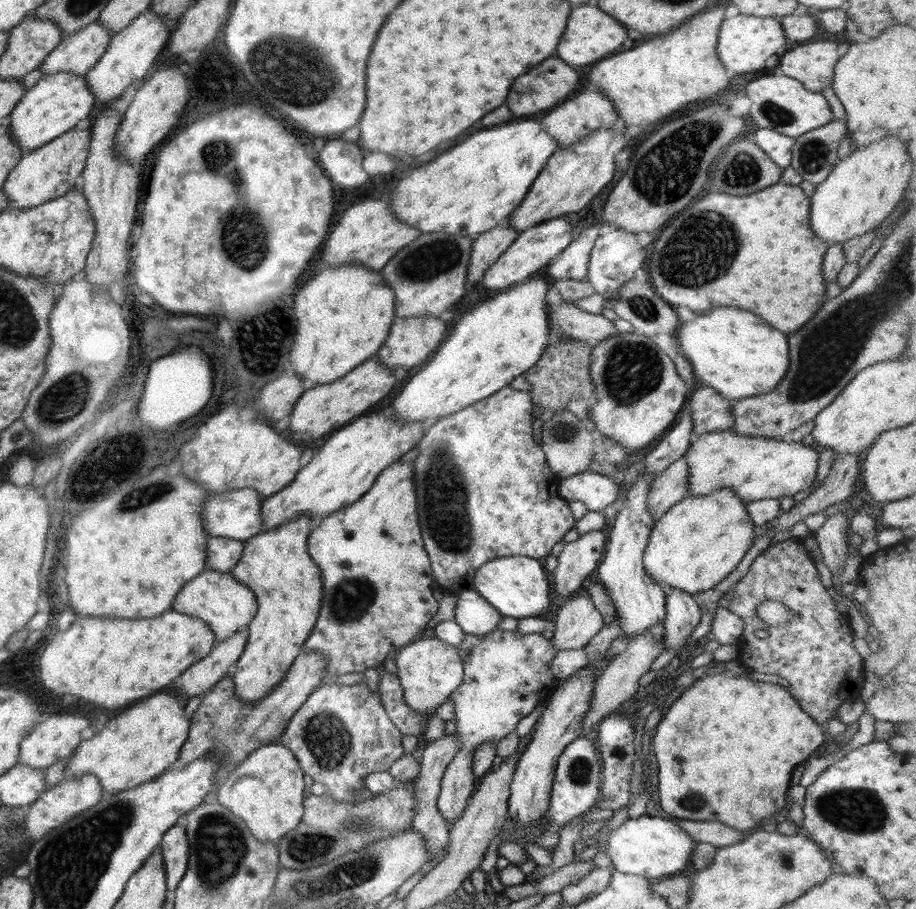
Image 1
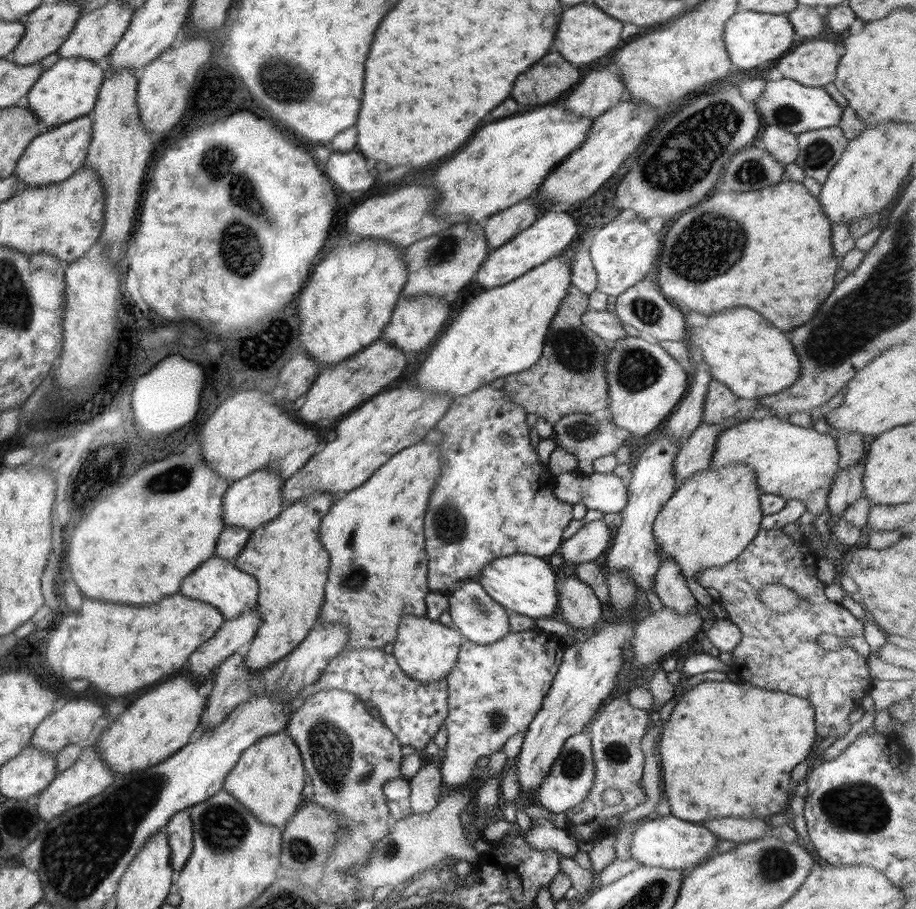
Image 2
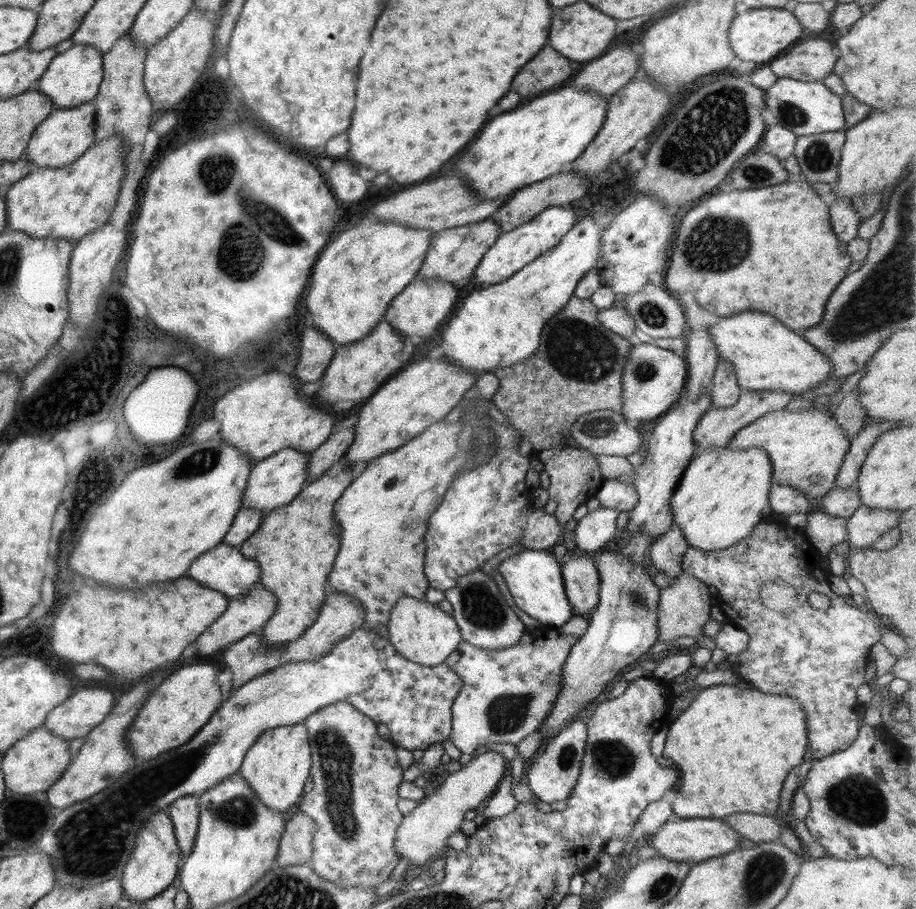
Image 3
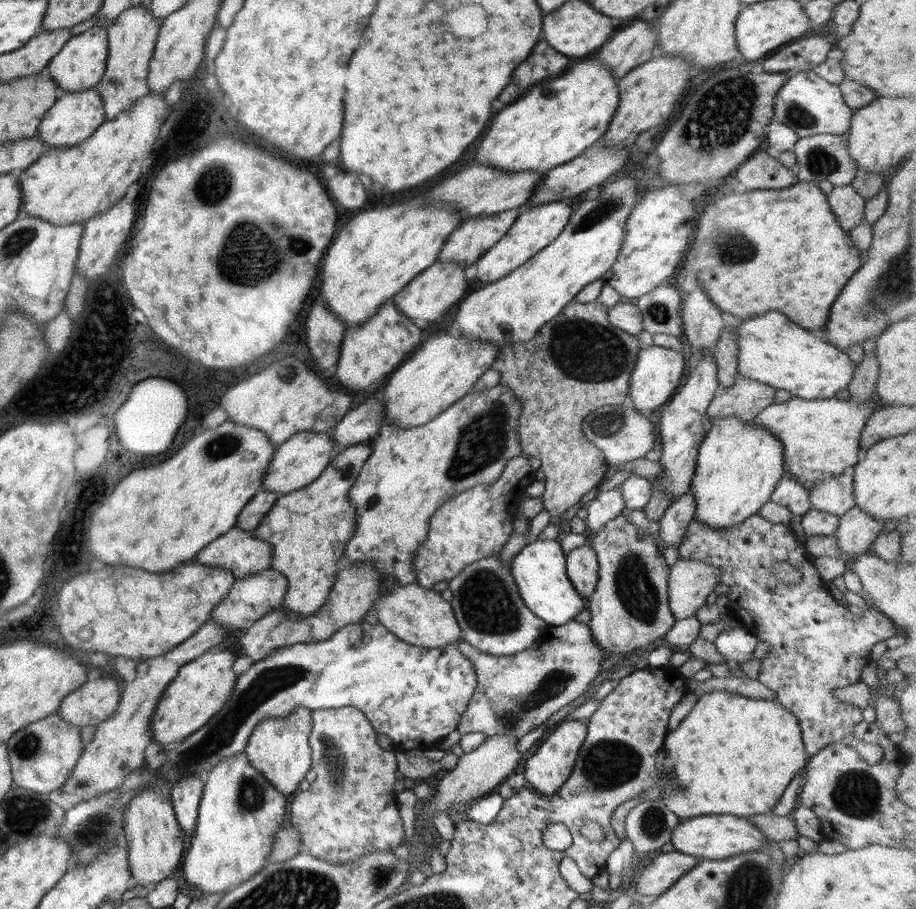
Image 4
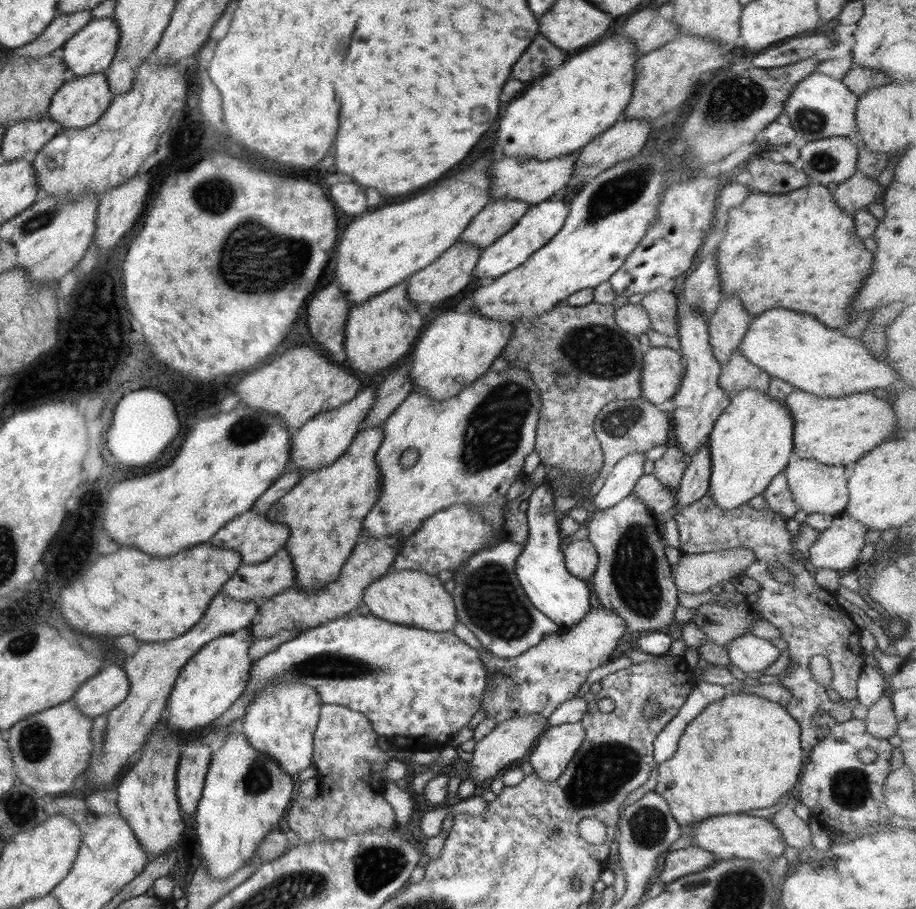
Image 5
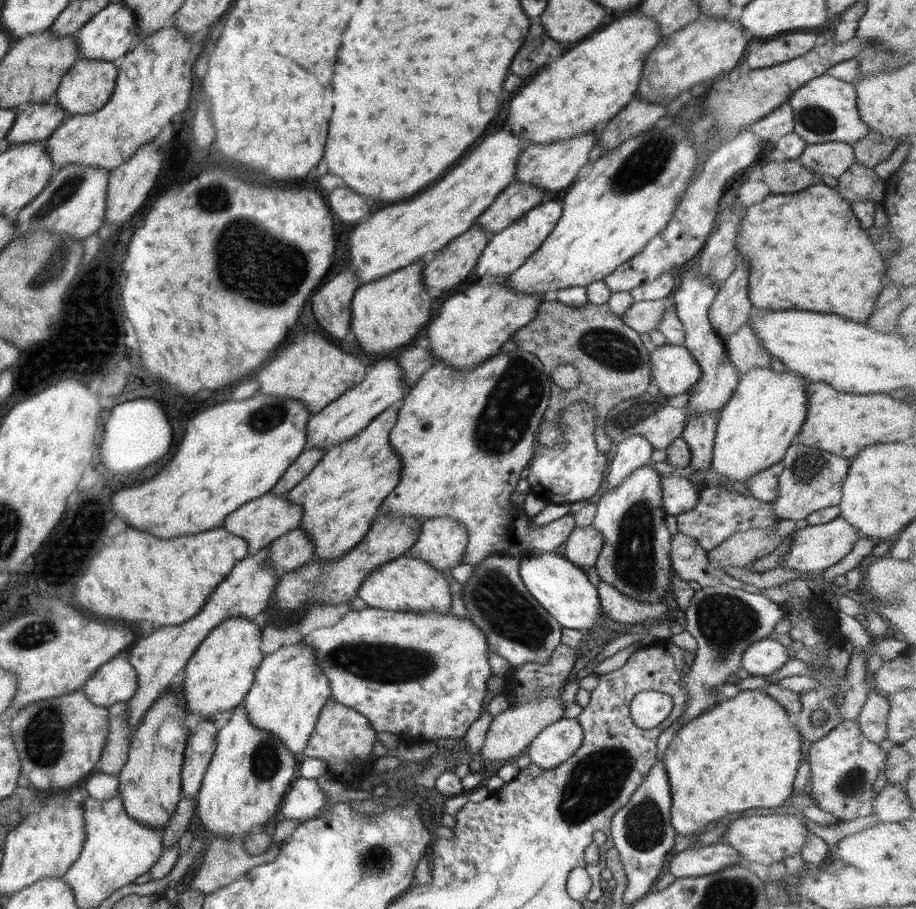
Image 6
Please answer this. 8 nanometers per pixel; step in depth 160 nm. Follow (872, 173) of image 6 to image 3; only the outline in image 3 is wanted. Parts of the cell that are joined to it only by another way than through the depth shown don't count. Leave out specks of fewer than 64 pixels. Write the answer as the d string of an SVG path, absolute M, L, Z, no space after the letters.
M838 199L829 207L830 223L834 234L844 244L851 242L857 237L859 225L861 224L858 213L854 211L854 204L850 199Z

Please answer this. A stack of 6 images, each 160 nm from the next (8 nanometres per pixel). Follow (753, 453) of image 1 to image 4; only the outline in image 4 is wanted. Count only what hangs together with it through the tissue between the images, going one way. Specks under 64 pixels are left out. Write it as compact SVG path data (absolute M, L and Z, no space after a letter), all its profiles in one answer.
M835 396L828 399L804 399L792 397L784 403L772 403L753 418L753 424L763 426L774 436L779 438L784 447L784 467L792 478L798 480L804 488L811 488L812 482L817 480L828 480L832 476L842 474L848 467L854 468L859 462L861 450L861 432L872 408L867 402L854 402L853 400L839 400Z

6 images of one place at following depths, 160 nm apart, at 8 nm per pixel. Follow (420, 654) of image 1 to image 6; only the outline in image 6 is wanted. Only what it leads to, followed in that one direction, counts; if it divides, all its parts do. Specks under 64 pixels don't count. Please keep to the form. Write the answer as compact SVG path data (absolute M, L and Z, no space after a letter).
M405 554L373 570L358 589L360 597L368 607L394 612L450 612L453 585L450 585L442 572L430 566L421 558Z

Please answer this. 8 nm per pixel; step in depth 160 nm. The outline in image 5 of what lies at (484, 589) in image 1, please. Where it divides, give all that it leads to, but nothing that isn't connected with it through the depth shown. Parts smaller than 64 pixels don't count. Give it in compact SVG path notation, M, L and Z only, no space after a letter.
M546 483L530 485L525 496L529 507L526 510L529 535L520 556L516 559L515 573L525 595L542 614L561 628L575 626L590 609L590 590L583 580L572 576L565 567L560 549L559 524L554 515L554 493Z

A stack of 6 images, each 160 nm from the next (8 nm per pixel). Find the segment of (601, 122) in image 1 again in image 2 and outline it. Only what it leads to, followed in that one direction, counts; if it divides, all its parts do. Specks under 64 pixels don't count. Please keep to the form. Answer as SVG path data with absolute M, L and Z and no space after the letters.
M607 67L592 70L586 78L583 78L573 89L572 94L564 102L565 108L578 116L596 118L616 106L626 97L624 83L620 80L619 73L611 72Z

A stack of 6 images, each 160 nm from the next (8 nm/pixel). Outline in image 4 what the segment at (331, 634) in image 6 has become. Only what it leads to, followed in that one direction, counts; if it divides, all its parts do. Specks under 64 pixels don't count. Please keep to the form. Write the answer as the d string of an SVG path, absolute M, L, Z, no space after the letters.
M363 620L356 624L348 624L326 640L281 646L273 650L268 657L252 664L246 673L238 677L236 690L232 692L230 702L226 702L203 728L196 730L182 742L162 746L165 760L159 763L153 772L161 774L170 787L183 776L205 774L225 758L245 752L252 730L262 720L288 716L299 706L314 711L339 709L350 705L364 713L376 733L388 736L402 751L433 748L457 730L460 717L476 692L476 684L478 681L474 673L474 664L458 650L457 642L451 642L441 648L422 648L396 638L380 623L372 625Z

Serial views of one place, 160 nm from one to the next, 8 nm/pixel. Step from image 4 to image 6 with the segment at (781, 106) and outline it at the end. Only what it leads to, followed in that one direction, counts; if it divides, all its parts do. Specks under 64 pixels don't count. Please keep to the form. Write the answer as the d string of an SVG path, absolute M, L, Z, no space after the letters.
M827 72L796 89L787 103L794 113L793 132L808 144L838 141L852 145L870 132L869 126L860 118L854 84Z

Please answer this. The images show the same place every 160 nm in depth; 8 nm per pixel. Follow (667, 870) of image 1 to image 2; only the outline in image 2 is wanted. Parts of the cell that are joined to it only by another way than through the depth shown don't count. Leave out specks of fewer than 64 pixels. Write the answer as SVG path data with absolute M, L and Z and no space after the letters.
M671 814L652 819L643 824L634 824L630 842L630 856L641 866L658 866L670 870L691 869L704 862L714 852L720 838L705 826L680 820Z

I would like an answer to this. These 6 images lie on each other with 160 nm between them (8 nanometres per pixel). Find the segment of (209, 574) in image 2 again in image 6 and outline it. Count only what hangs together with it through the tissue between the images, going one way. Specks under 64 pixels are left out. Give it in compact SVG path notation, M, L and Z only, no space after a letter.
M268 492L243 504L234 512L231 512L223 522L223 527L232 534L243 538L248 542L248 555L260 552L265 546L269 546L275 539L299 528L303 510L299 504L293 504L281 494Z

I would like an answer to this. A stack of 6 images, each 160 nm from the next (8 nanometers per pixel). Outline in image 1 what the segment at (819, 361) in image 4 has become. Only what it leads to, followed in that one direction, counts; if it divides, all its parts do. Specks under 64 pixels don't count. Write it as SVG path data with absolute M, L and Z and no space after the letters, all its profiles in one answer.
M708 310L694 322L681 323L676 335L678 350L692 363L699 384L707 384L728 400L769 393L788 370L786 334L744 310Z

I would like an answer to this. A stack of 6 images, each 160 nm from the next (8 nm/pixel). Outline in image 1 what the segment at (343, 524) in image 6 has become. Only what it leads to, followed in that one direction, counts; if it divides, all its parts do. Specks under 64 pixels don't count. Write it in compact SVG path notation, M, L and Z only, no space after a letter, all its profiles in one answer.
M298 514L297 518L284 526L262 531L249 538L244 542L240 560L230 572L238 582L253 590L258 603L256 616L246 626L247 639L244 650L230 673L236 687L236 697L244 703L258 703L276 689L303 650L303 644L318 618L321 600L324 597L323 580L318 565L310 558L307 551L307 538L314 525L312 517Z

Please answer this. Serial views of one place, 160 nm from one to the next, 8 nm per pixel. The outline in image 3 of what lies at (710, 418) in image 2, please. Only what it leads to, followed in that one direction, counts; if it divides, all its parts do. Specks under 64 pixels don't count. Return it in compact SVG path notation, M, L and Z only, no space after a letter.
M719 359L711 384L709 397L712 407L722 406L726 408L739 401L742 389L737 383L733 366L727 360Z

